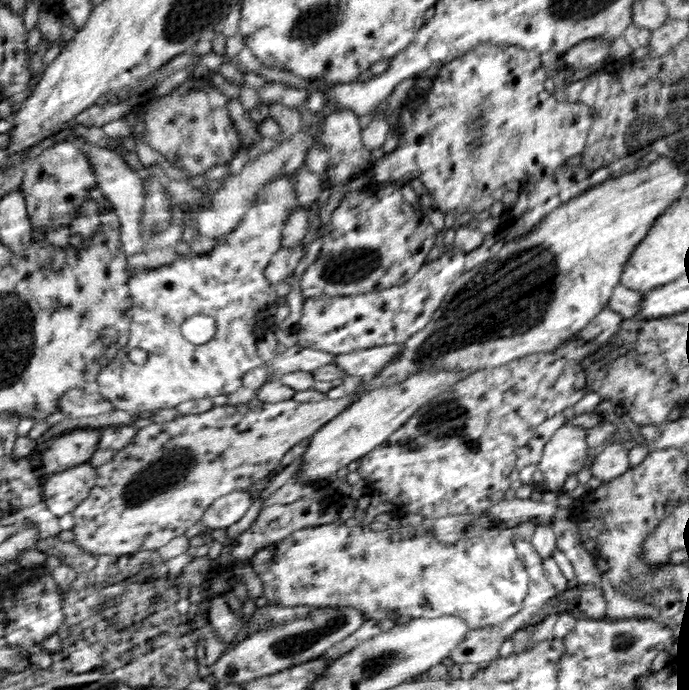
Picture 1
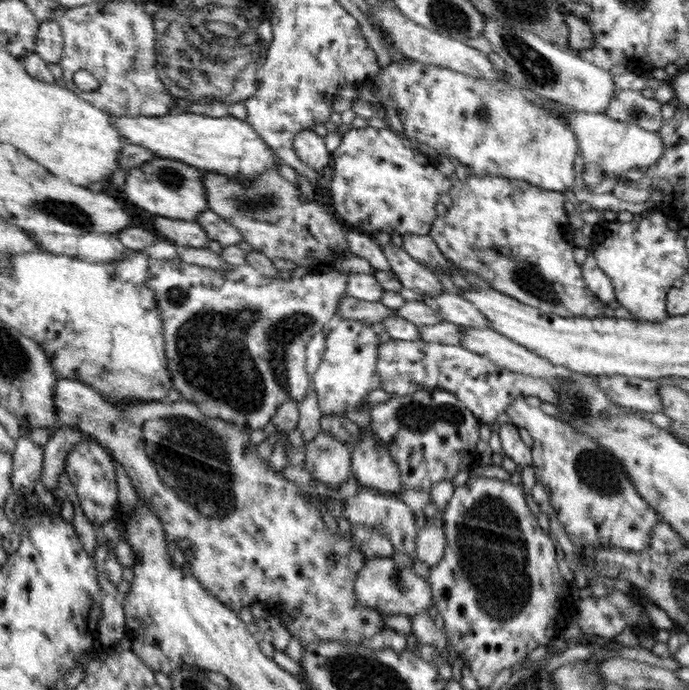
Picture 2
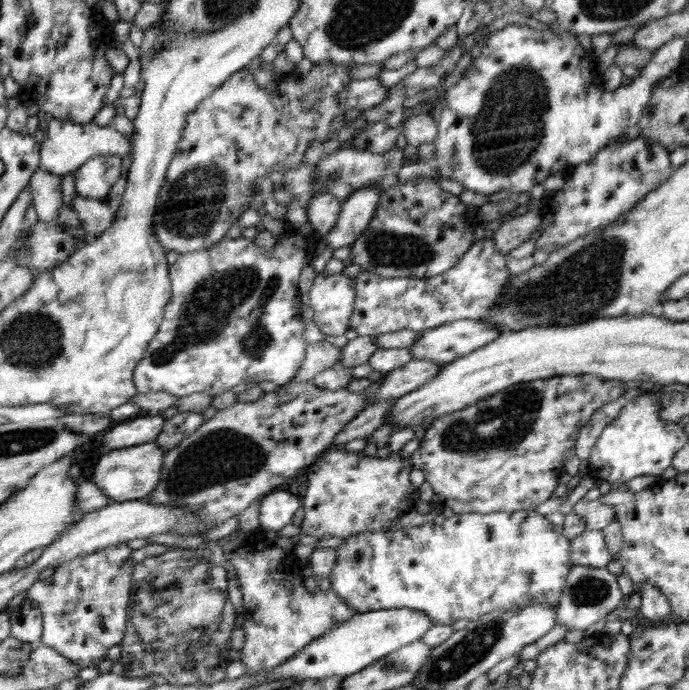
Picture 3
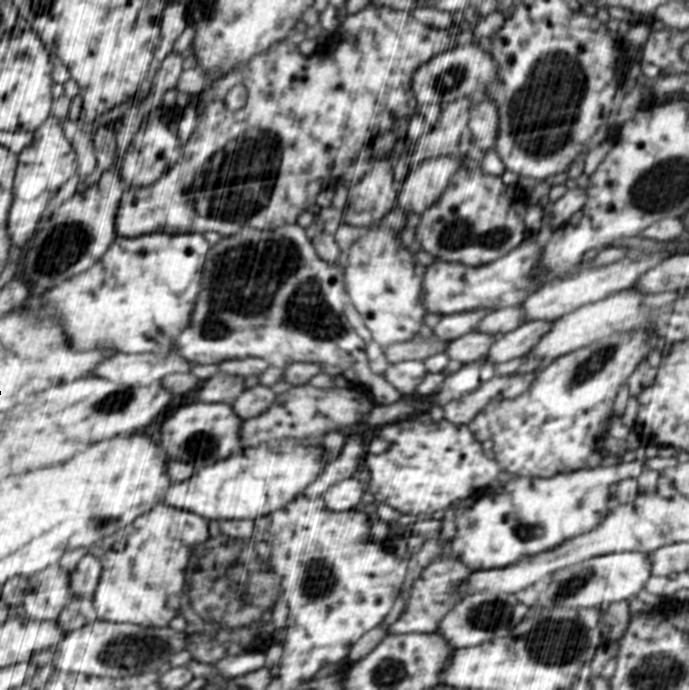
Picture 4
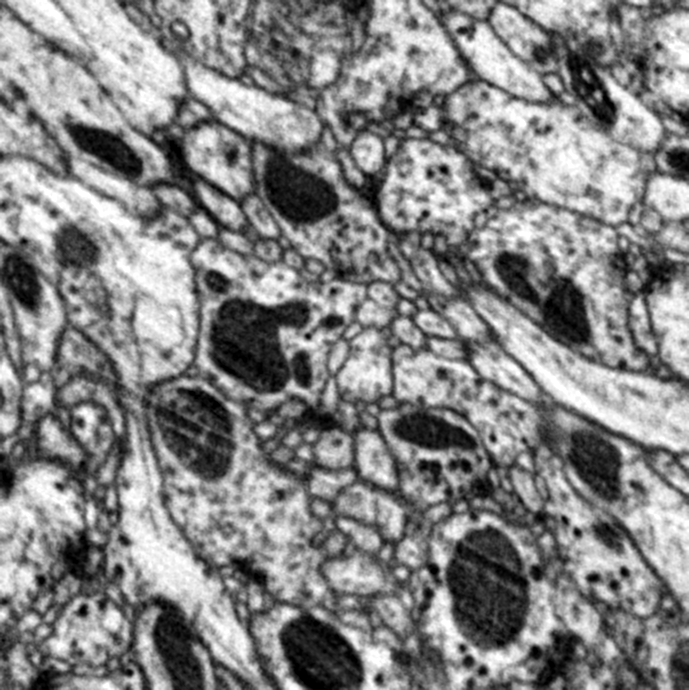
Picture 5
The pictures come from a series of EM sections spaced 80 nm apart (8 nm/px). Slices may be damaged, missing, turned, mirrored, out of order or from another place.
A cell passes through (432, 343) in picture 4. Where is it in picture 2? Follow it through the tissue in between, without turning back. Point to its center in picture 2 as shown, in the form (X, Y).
(353, 308)

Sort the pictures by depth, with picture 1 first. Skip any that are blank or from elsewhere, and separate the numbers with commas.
1, 3, 5, 2, 4

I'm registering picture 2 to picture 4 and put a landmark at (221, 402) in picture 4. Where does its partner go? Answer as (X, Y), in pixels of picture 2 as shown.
(197, 223)

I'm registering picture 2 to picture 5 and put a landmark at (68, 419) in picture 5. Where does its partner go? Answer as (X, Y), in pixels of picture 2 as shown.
(65, 468)

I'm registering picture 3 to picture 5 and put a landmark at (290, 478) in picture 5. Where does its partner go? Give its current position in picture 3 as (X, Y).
(294, 177)

